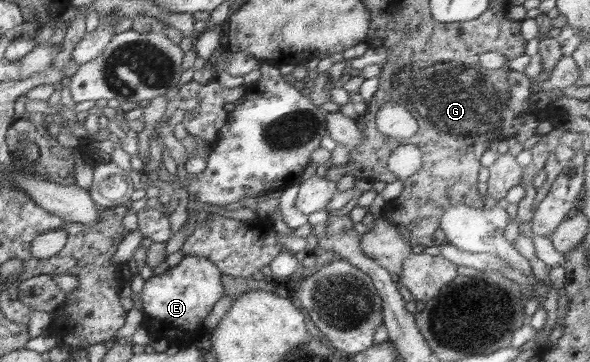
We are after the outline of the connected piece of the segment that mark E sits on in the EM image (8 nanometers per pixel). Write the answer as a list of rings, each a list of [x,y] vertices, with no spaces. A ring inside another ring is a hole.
[[[184,256],[176,266],[167,267],[163,273],[155,273],[145,281],[141,292],[143,326],[151,338],[165,339],[170,345],[186,345],[225,293],[222,271],[210,258]]]

